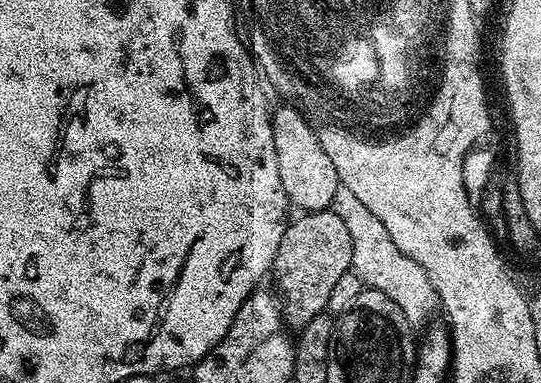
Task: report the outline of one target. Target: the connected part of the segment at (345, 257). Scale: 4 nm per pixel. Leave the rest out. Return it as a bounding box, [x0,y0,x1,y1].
[270,212,352,330]

